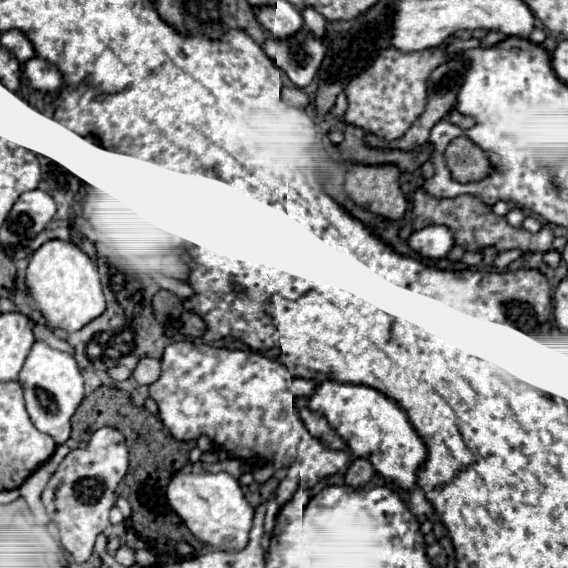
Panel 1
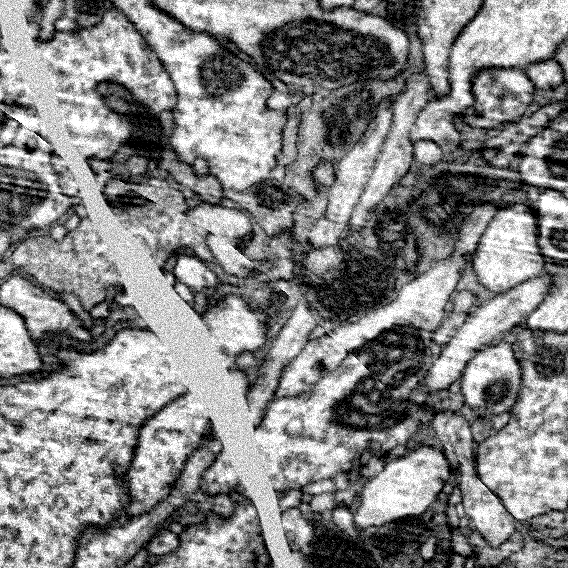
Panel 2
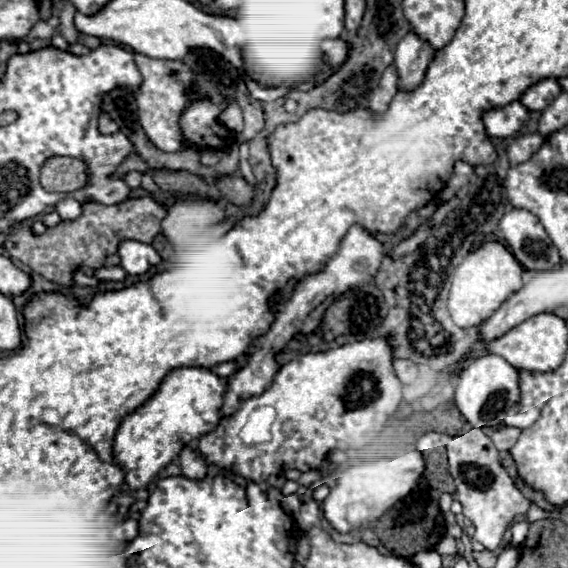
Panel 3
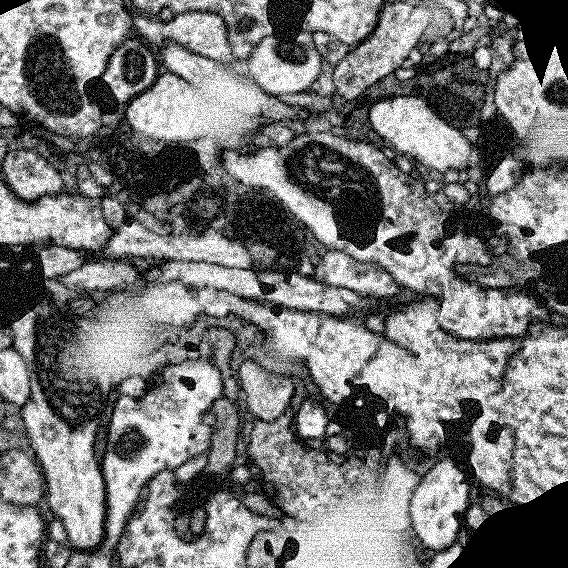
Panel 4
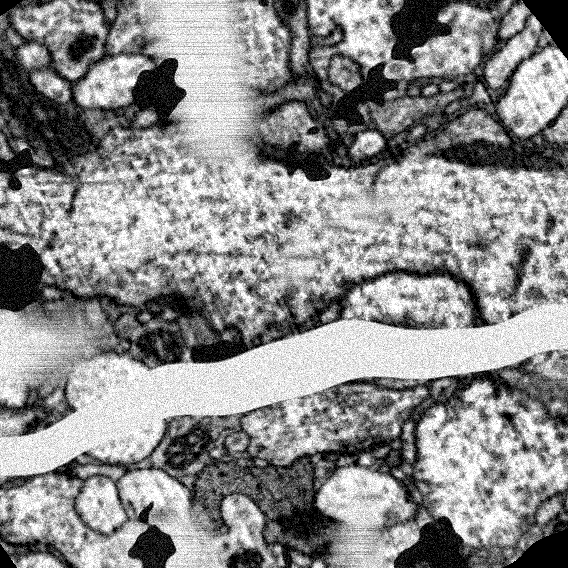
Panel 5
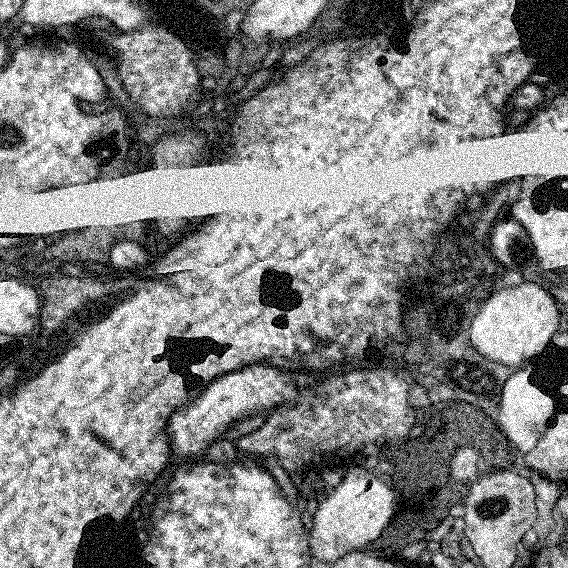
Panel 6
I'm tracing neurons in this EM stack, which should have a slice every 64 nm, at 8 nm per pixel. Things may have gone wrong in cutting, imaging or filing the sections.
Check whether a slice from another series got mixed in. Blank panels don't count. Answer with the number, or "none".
none

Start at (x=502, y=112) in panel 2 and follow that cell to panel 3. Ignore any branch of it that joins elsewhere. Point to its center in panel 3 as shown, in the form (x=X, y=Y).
(x=504, y=122)

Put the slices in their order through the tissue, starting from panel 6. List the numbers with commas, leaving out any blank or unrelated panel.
6, 5, 1, 3, 4, 2

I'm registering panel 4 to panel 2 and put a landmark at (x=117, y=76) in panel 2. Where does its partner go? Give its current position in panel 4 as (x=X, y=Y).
(x=172, y=533)

